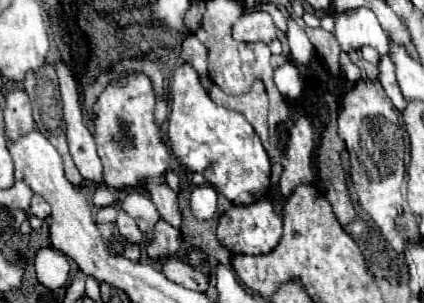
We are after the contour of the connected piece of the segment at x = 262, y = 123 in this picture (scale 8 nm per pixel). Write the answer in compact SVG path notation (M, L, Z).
M255 83L253 89L241 97L225 95L221 89L211 89L211 99L223 105L225 109L243 113L247 121L255 127L255 133L261 137L263 143L267 143L267 93L263 83Z

